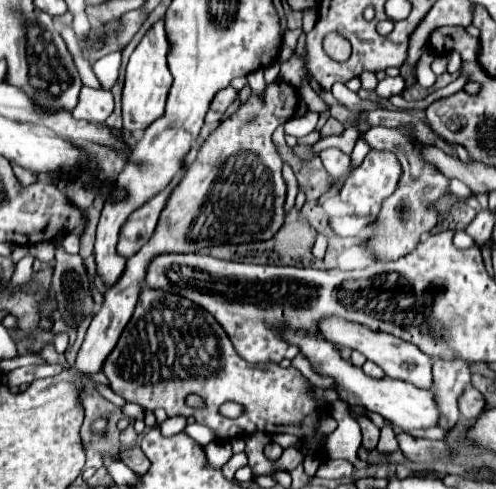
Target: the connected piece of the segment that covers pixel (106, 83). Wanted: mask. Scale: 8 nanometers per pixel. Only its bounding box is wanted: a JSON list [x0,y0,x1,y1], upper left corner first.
[94,52,120,90]

